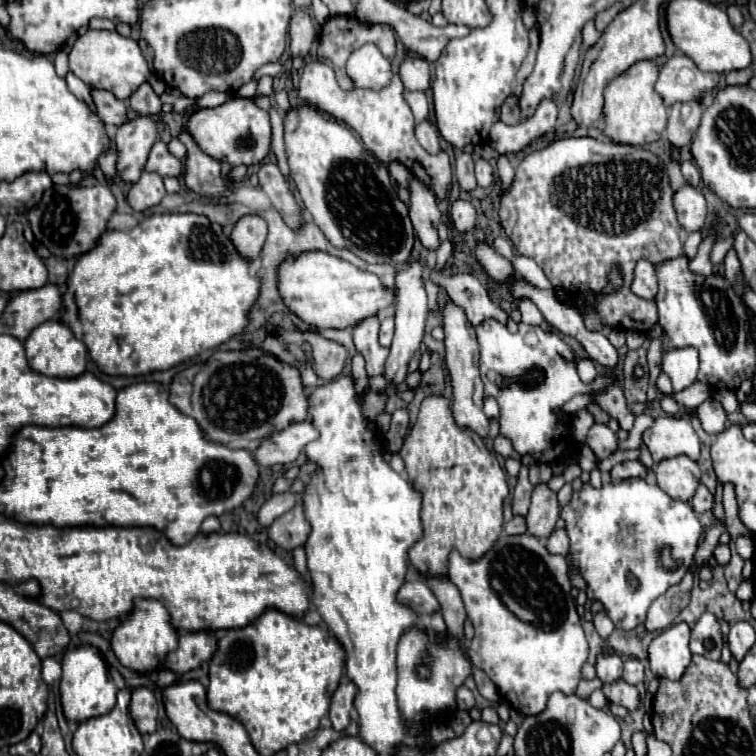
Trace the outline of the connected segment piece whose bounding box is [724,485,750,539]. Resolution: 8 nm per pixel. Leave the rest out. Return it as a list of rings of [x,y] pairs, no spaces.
[[[732,485],[724,487],[724,511],[726,511],[726,531],[732,535],[732,539],[744,535],[748,537],[750,531],[744,527],[744,523],[738,519],[738,505],[736,505],[736,497],[734,497],[734,489]]]

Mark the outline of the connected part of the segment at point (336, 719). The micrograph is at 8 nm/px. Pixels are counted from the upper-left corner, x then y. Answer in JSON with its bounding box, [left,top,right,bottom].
[330,683,356,731]

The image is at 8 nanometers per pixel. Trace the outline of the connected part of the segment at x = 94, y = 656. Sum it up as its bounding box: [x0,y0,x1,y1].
[60,645,118,721]

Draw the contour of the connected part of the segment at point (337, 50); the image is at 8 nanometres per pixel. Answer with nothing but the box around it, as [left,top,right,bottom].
[318,15,396,89]

